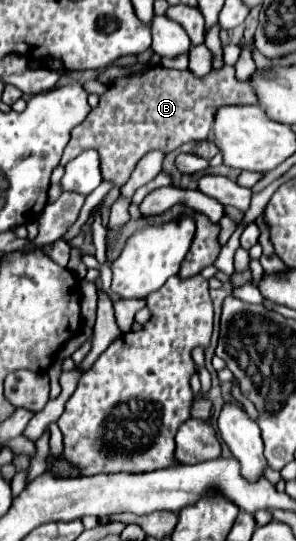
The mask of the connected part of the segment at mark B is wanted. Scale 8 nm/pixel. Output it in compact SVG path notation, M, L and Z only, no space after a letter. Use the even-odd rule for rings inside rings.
M118 66L118 84L112 84L108 92L100 96L96 108L80 122L64 150L62 164L76 158L86 148L96 148L102 162L102 178L112 180L116 186L128 182L138 160L150 150L172 152L184 142L204 140L212 130L214 114L222 106L256 104L250 84L238 82L234 66L212 70L202 80L190 70L168 70L164 66L148 66L142 74L134 76Z

